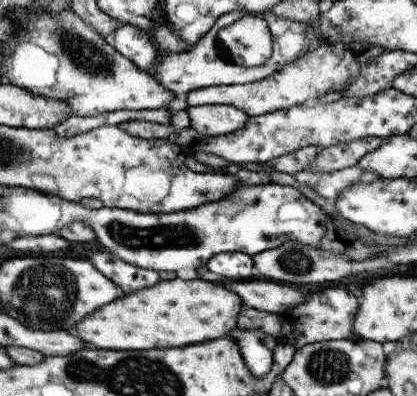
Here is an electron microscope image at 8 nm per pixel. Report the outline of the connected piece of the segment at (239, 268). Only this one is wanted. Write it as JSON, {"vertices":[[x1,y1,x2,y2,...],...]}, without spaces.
{"vertices":[[242,252,217,253,207,263,212,273,218,273,222,277,254,277,254,273,260,277,254,269,252,256]]}

